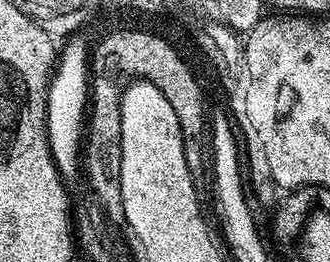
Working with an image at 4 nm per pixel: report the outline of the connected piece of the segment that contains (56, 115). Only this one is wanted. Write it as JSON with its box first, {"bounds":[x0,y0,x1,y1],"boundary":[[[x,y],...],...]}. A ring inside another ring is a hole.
{"bounds":[47,35,89,183],"boundary":[[[75,35],[71,44],[59,51],[50,87],[47,89],[47,138],[59,176],[69,183],[75,183],[83,177],[83,171],[75,168],[75,147],[79,126],[85,121],[89,103],[89,78],[83,73],[85,60],[85,45],[81,38]]]}

